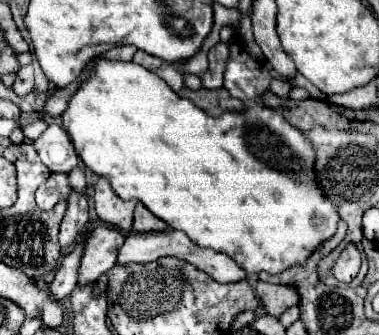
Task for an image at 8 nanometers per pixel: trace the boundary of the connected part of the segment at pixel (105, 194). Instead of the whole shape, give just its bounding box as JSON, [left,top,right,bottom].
[94,179,138,233]

